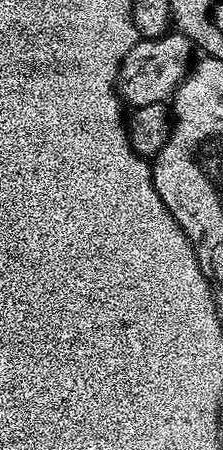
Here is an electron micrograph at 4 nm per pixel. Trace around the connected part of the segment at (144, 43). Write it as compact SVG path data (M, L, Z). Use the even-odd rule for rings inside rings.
M178 30L168 31L166 36L148 36L138 40L133 50L125 54L119 67L117 91L120 101L132 109L170 101L193 67L191 52L190 38Z

